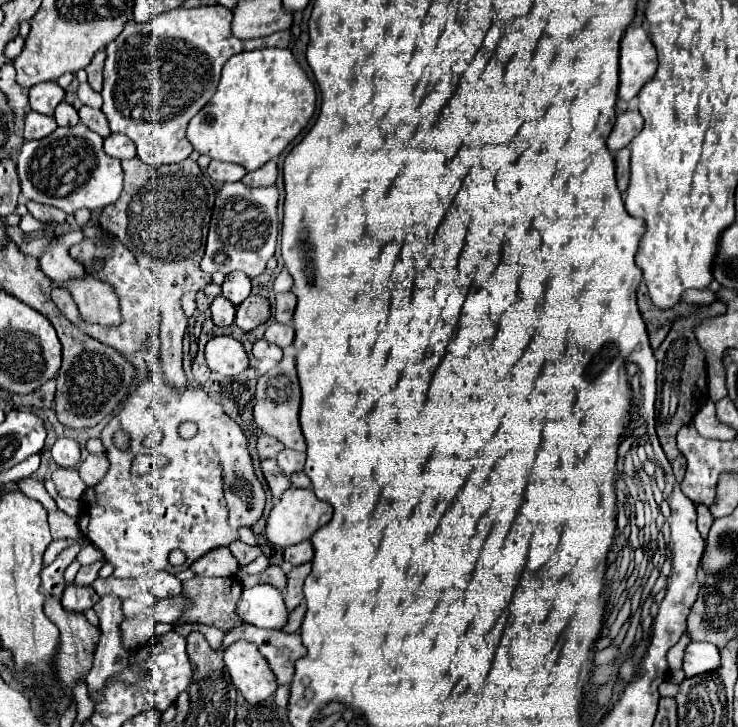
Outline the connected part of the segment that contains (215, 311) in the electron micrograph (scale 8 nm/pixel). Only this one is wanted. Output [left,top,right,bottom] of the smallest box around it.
[209,296,235,326]

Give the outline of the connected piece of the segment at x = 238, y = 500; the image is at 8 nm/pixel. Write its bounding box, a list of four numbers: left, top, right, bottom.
[79,364,265,578]

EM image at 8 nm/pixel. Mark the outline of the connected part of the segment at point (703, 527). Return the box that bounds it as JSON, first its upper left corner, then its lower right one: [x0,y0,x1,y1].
[697,504,713,540]

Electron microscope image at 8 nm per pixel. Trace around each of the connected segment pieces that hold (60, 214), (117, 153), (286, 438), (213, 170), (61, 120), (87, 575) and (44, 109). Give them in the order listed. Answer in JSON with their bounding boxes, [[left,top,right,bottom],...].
[[27,202,67,224],[105,134,135,160],[255,348,305,452],[207,160,247,182],[55,102,79,126],[75,560,105,586],[29,82,65,114]]

